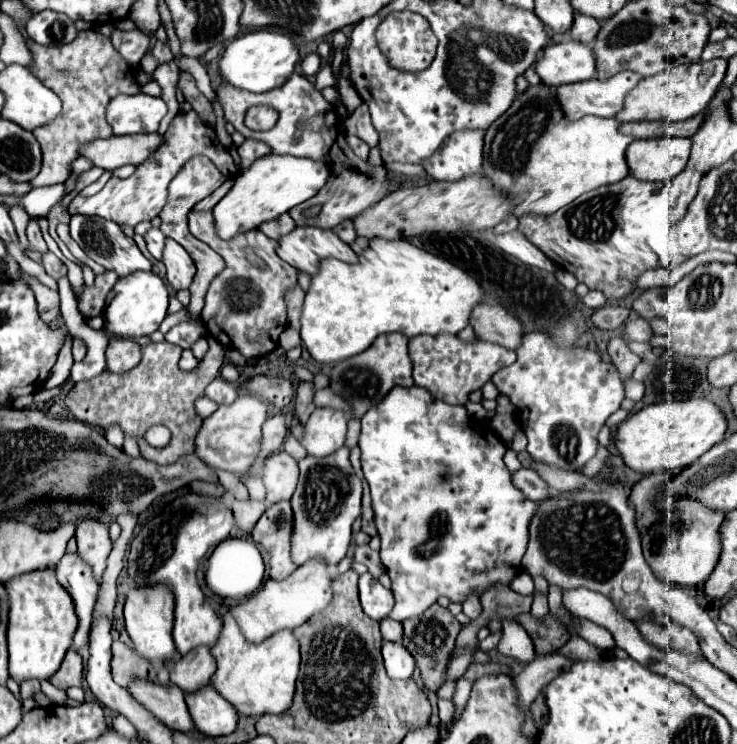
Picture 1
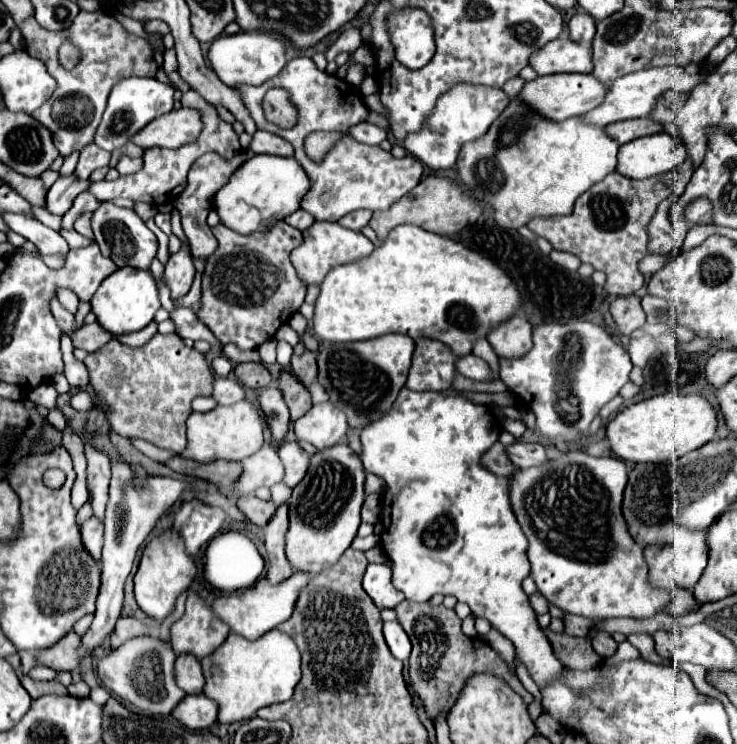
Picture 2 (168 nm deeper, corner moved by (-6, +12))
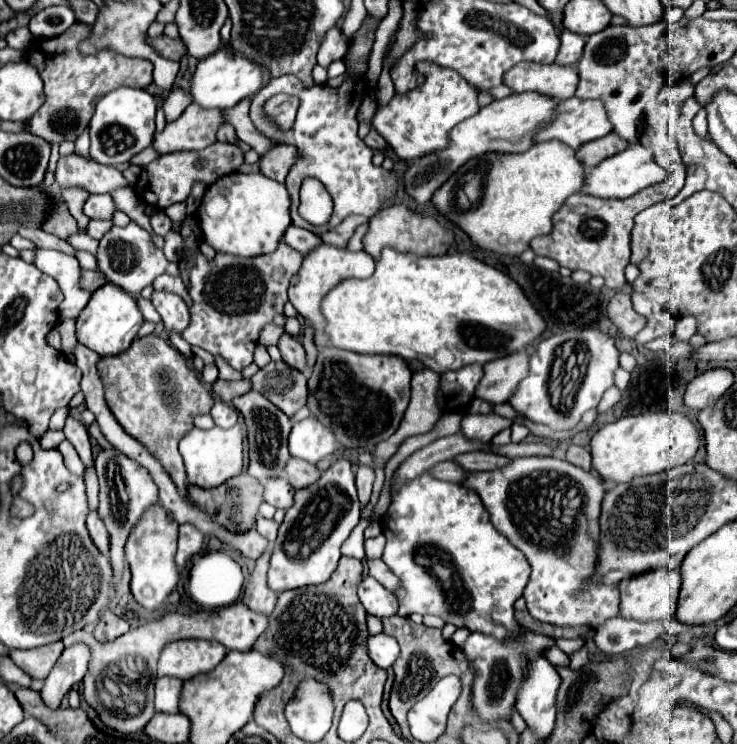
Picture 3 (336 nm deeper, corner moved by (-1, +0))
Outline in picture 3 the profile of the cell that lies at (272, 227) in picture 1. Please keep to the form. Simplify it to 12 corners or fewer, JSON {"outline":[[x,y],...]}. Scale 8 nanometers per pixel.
{"outline":[[293,226],[283,240],[305,256],[321,238],[313,232]]}

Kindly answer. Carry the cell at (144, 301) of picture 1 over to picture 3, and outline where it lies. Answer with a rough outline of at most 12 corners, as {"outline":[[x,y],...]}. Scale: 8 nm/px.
{"outline":[[101,286],[77,318],[77,340],[99,356],[131,346],[137,300]]}

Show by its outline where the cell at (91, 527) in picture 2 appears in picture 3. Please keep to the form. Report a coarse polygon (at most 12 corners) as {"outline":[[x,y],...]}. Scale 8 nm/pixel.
{"outline":[[97,512],[87,516],[87,530],[99,552],[107,554],[109,536]]}

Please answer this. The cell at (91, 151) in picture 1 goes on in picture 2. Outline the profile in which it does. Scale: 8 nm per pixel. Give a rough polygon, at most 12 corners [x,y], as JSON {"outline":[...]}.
{"outline":[[172,110],[134,136],[140,148],[180,148],[202,132],[200,112]]}

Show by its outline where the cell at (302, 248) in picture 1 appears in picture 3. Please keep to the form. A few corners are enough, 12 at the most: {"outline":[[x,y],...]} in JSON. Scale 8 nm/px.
{"outline":[[321,242],[289,284],[289,302],[323,336],[321,298],[345,278],[367,278],[375,260]]}

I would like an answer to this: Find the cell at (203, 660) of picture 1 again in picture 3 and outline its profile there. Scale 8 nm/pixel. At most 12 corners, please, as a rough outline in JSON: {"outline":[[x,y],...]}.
{"outline":[[157,678],[155,708],[179,712],[183,680]]}

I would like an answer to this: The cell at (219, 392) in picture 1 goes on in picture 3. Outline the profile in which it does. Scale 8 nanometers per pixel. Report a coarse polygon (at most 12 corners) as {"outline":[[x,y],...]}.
{"outline":[[217,400],[211,416],[217,426],[231,428],[239,412],[233,404]]}

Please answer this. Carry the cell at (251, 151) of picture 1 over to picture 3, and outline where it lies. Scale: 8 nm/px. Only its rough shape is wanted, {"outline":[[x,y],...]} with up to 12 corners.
{"outline":[[269,148],[259,158],[261,172],[279,182],[295,162],[295,148]]}

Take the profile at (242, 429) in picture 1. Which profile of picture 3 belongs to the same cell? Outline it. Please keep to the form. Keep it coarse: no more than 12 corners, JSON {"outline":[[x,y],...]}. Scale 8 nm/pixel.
{"outline":[[193,428],[187,480],[213,488],[243,472],[243,428]]}

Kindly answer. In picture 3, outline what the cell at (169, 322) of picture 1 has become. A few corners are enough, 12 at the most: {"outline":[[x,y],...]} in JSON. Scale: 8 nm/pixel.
{"outline":[[135,222],[113,226],[97,264],[133,296],[161,274],[181,276]]}

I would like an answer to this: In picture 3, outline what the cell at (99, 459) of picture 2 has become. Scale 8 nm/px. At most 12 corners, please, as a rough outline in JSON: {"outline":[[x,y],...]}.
{"outline":[[69,416],[63,432],[85,468],[93,466],[87,428]]}

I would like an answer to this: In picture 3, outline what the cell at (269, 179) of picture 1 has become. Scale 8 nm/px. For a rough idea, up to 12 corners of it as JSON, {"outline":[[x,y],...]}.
{"outline":[[233,172],[199,208],[203,240],[249,258],[291,224],[283,182]]}

